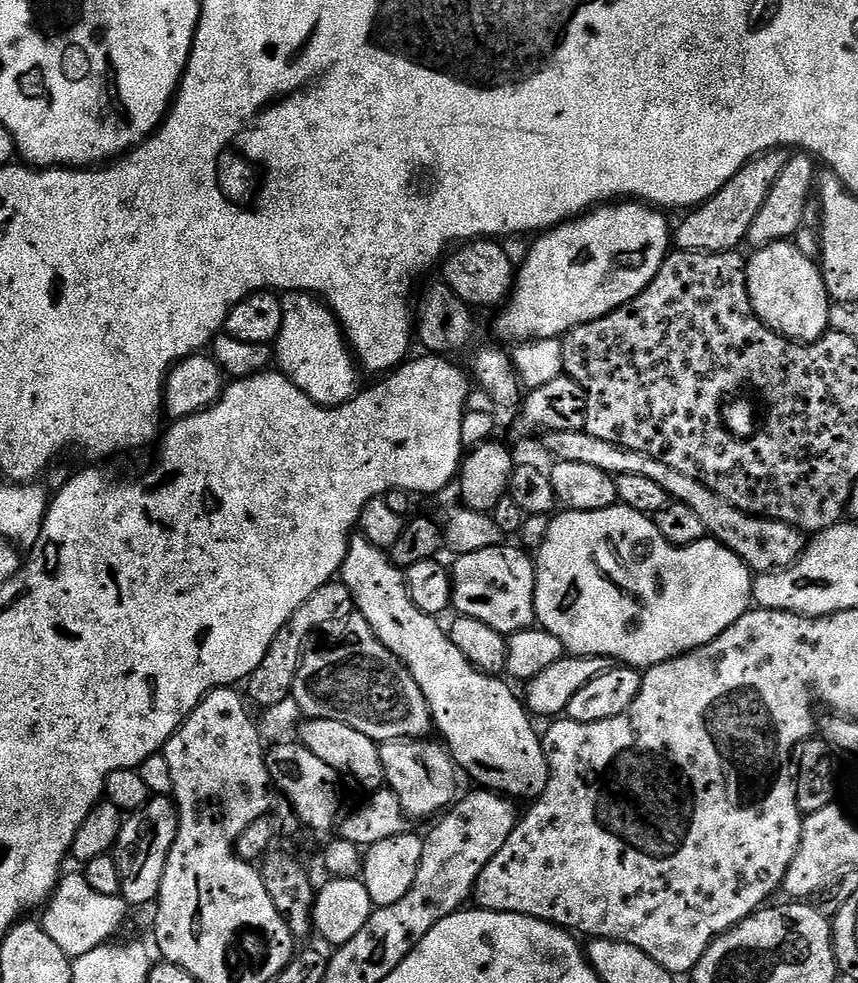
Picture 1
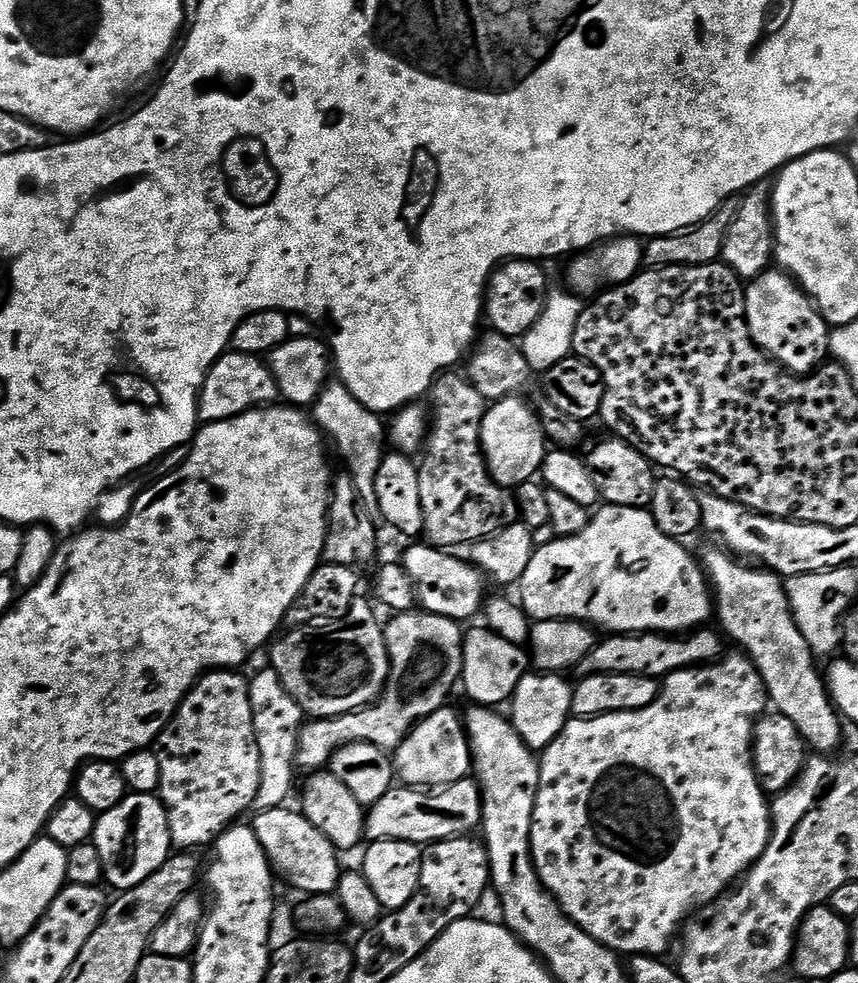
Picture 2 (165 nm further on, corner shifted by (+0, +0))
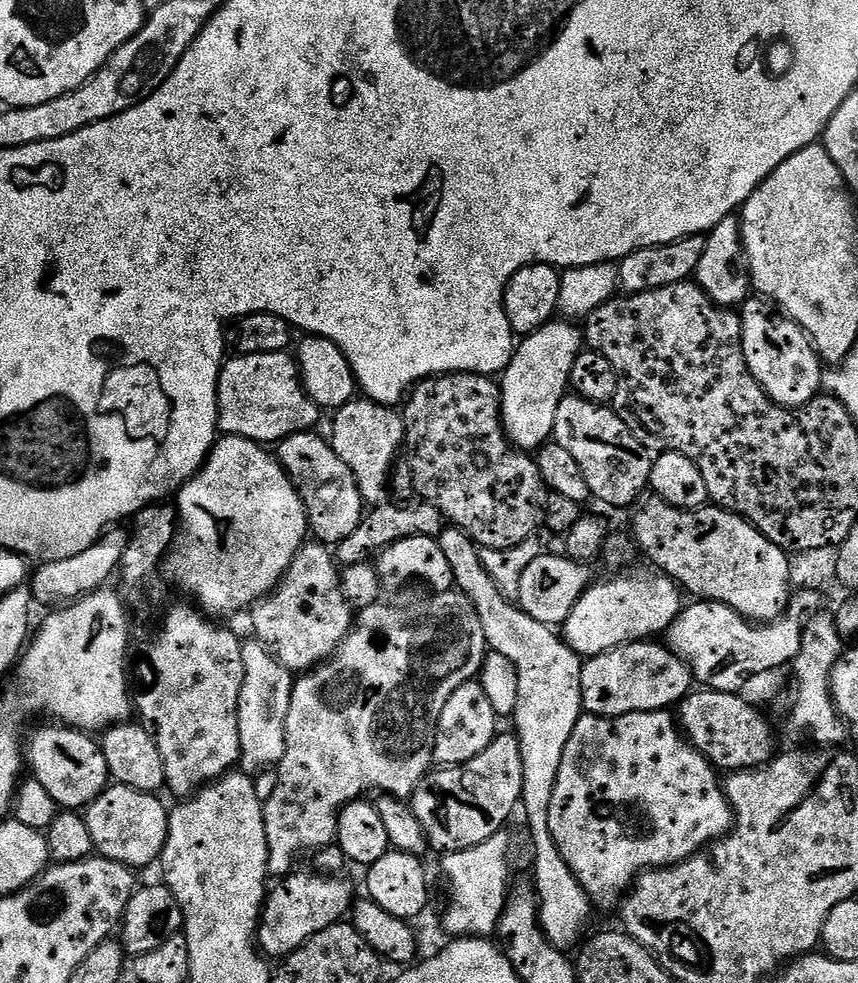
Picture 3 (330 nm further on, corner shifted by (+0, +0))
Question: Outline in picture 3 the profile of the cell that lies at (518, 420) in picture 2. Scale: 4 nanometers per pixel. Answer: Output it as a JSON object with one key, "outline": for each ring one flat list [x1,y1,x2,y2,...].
{"outline":[[556,318,543,324,537,332,523,337,512,353,510,366,502,373,500,386,500,414,504,418,504,431,508,439,521,450,539,450,553,439,554,418,558,418,558,406,570,388,570,370,580,357,586,341,584,333,575,323,564,318]]}

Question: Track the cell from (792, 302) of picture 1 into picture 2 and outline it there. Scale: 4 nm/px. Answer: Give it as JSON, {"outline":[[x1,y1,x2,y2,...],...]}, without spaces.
{"outline":[[783,270,763,272,757,280,751,281,745,287,744,297,746,322,754,342,785,370,797,376,806,376,829,359,830,325,812,303,811,298,787,272]]}

